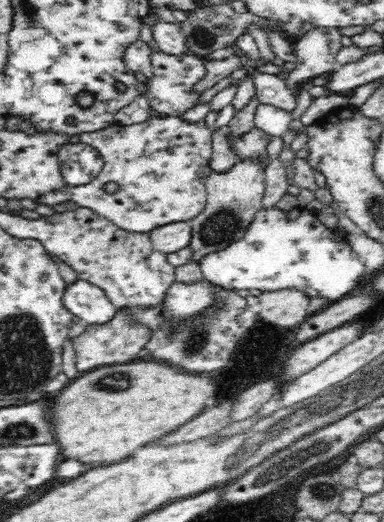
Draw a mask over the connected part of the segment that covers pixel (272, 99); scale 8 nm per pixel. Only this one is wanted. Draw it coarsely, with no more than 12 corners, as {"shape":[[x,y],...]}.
{"shape":[[251,69],[259,103],[291,113],[296,91],[271,73]]}

